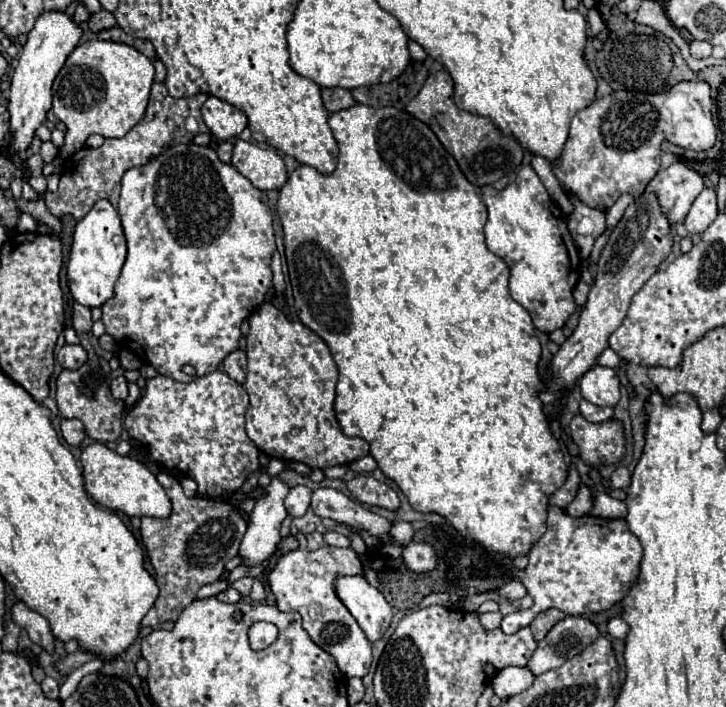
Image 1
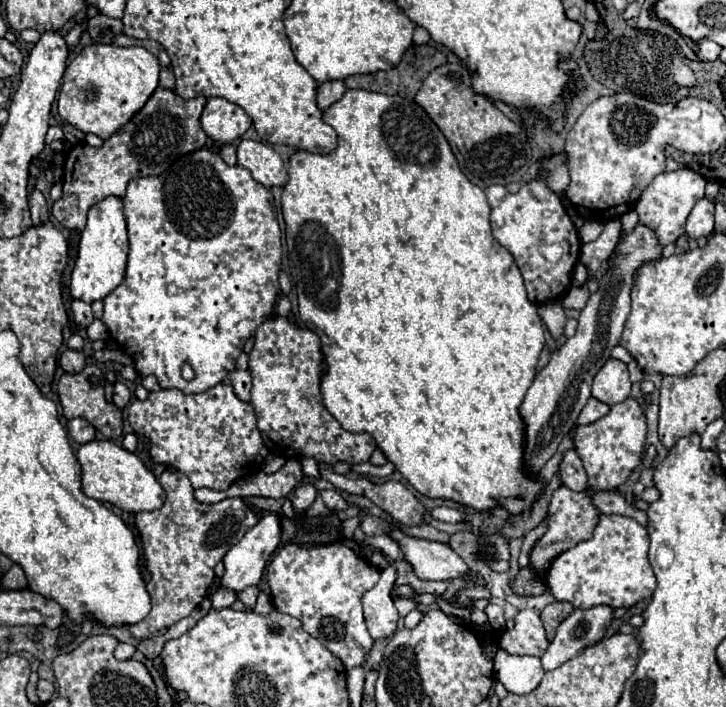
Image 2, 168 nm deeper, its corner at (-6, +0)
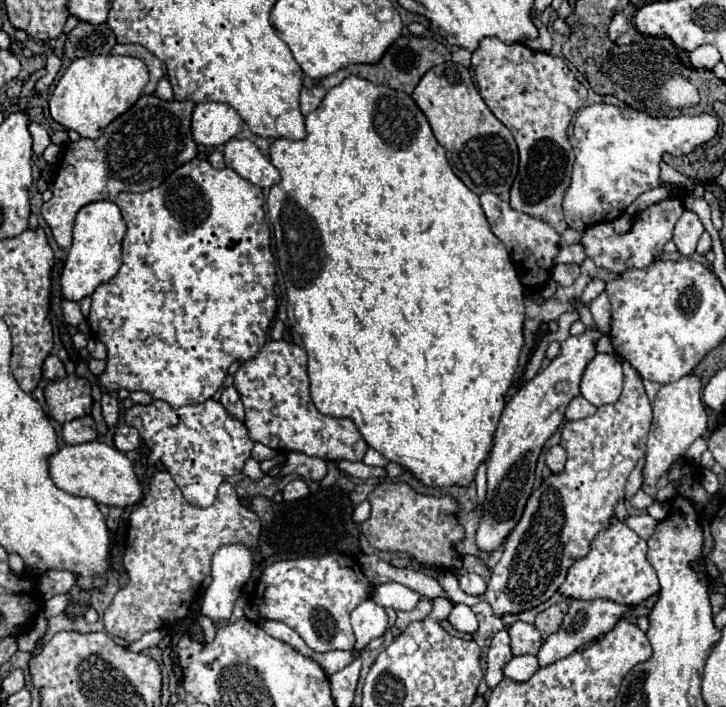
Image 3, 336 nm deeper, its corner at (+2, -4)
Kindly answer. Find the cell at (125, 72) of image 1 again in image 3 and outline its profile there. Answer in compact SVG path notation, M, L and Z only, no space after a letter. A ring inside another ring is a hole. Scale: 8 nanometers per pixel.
M90 55L74 59L50 95L50 115L66 131L76 131L80 137L96 139L116 117L140 99L146 83L148 67L136 57Z

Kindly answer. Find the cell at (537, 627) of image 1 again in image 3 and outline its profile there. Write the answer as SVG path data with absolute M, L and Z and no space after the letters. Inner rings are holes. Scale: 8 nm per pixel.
M562 601L562 603L556 603L556 605L548 607L546 611L538 613L534 625L536 625L536 629L540 631L542 639L546 639L548 635L552 635L552 633L558 631L558 627L560 627L560 623L562 623L566 611L568 611L568 601Z

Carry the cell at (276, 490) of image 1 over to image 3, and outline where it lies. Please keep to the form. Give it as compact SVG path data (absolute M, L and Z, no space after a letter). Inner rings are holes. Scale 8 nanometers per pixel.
M234 543L234 545L220 547L212 557L212 583L204 593L202 615L210 617L216 625L228 621L230 613L232 613L232 607L234 607L244 583L250 579L252 567L254 567L254 549L250 549L248 545Z

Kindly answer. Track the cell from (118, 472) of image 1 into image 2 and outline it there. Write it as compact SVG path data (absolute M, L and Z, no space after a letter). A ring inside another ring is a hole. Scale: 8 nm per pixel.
M94 439L90 443L80 445L76 451L76 461L80 463L80 485L84 495L102 501L112 503L124 511L156 511L164 503L164 491L156 477L142 465L142 461L126 451L124 447L118 447L114 441L106 439Z

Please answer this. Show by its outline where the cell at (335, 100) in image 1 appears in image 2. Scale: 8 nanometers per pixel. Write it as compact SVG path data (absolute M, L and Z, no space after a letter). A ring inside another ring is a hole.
M326 81L318 85L318 107L324 111L332 101L338 101L344 95L344 83L342 81Z

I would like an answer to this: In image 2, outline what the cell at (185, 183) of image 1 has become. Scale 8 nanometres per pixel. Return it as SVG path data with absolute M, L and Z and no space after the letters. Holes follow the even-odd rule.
M198 149L196 153L184 155L160 177L140 177L140 179L134 179L128 183L128 193L122 199L124 215L128 221L128 239L130 239L128 267L126 267L126 277L120 283L120 287L104 297L102 323L106 325L106 329L110 331L110 337L118 343L118 347L134 359L134 369L140 377L154 375L162 389L180 389L182 393L192 395L192 393L204 393L210 387L222 383L224 377L236 367L236 359L242 353L244 343L256 333L258 325L262 325L268 317L274 315L274 303L280 293L278 273L282 267L282 245L280 245L280 227L278 227L278 221L274 215L272 199L274 197L272 197L270 189L266 189L264 185L254 181L248 169L238 167L238 165L234 165L234 167L224 165L222 157L218 153L208 151L208 149ZM184 363L190 363L190 367L196 373L192 381L184 381L180 375Z

